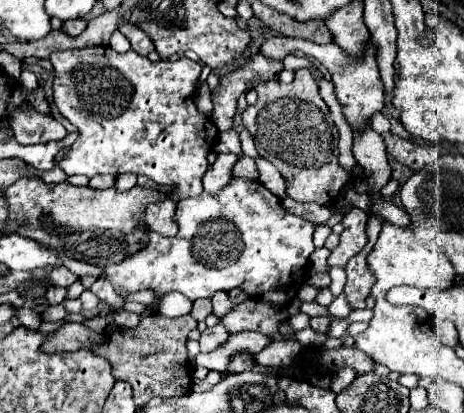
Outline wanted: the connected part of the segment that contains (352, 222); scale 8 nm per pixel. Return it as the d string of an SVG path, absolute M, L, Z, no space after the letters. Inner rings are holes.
M353 207L353 209L349 209L343 215L343 221L341 223L343 223L345 231L341 233L339 245L329 255L329 261L327 263L331 267L335 267L335 265L345 267L345 263L363 249L363 245L367 243L367 235L365 235L367 219L369 219L367 211L363 211L359 207Z

